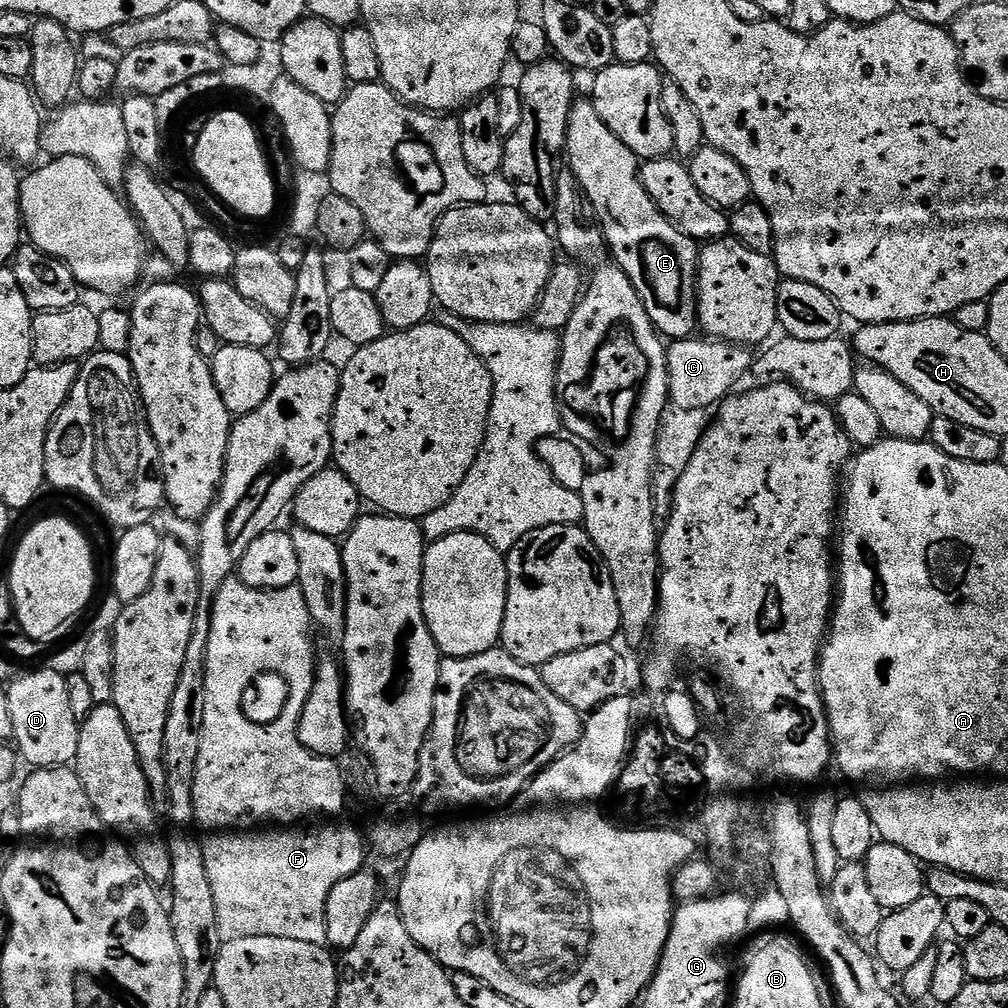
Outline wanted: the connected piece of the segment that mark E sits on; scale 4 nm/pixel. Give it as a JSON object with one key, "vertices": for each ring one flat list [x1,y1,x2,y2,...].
{"vertices":[[580,98,573,103,570,122,568,123,568,143,566,145,567,167,576,176,582,186,586,198,594,206,600,224,604,227,604,238,608,245,611,259,630,278,634,290,638,290,638,298,642,298,642,306,646,306,646,314,650,314,650,322,656,327,661,337,669,341,687,340,698,328,698,244,686,234,679,232,654,206,650,194,640,181,641,165,634,155,598,118,598,110,594,110,591,99]]}

